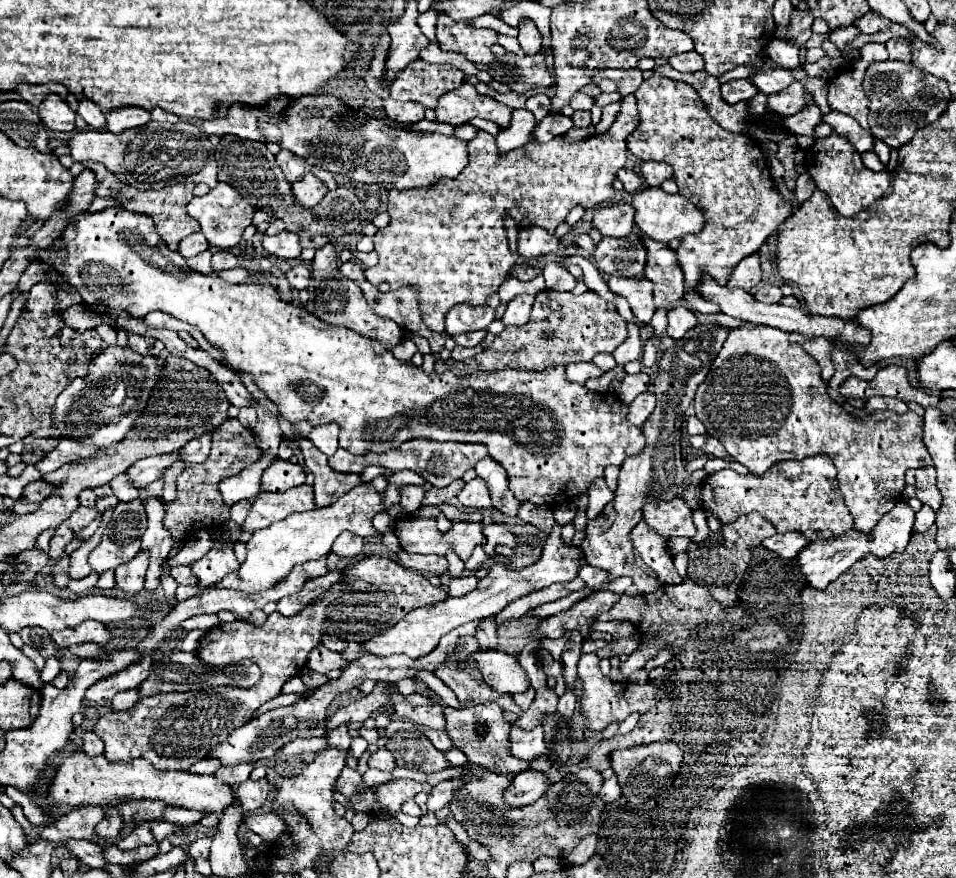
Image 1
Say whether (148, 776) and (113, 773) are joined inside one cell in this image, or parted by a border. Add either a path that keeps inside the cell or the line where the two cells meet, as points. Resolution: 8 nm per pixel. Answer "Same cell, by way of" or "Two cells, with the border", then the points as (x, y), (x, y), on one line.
Same cell, by way of (131, 776)

